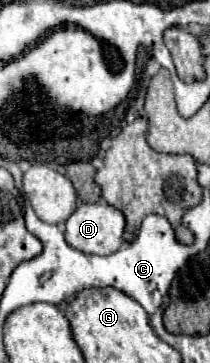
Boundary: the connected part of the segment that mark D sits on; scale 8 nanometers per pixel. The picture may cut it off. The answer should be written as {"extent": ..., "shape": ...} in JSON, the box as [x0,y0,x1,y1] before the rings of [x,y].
{"extent":[66,202,126,256],"shape":[[[106,202],[80,204],[66,220],[66,242],[84,252],[106,256],[120,248],[126,220],[120,210]]]}

